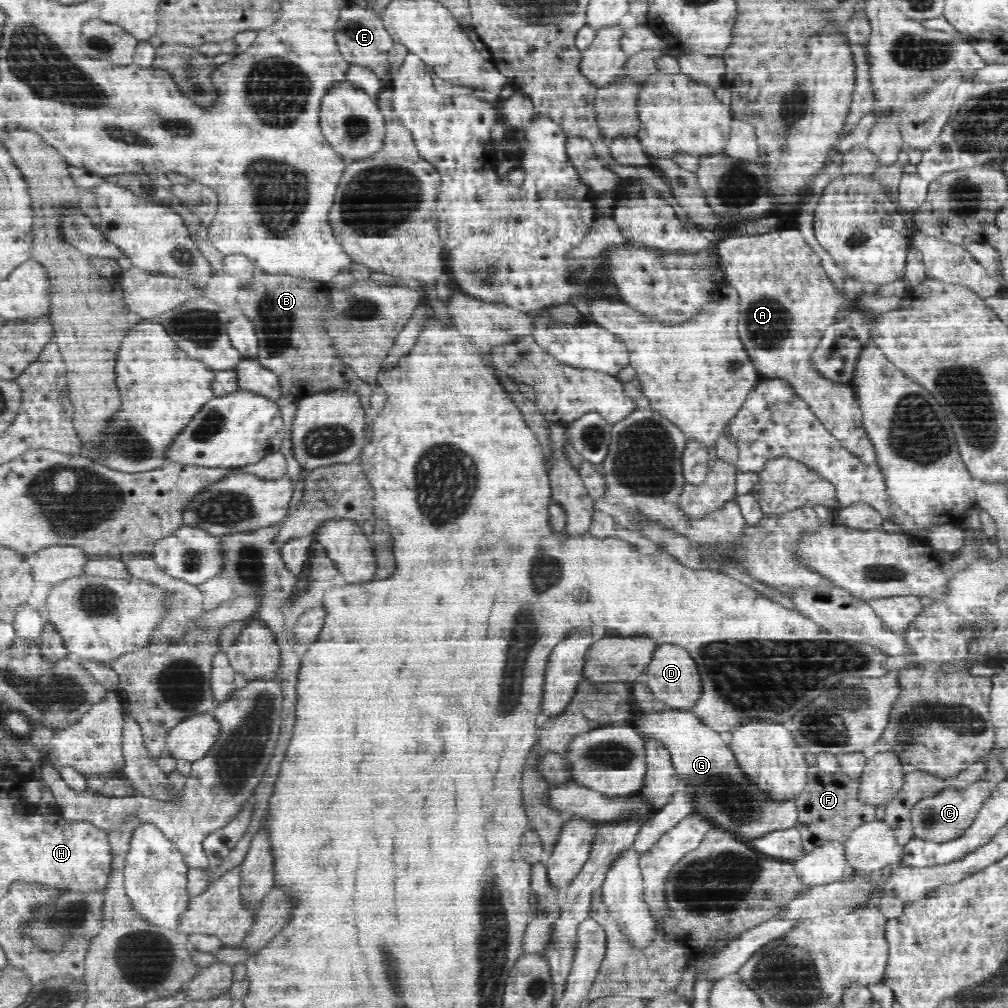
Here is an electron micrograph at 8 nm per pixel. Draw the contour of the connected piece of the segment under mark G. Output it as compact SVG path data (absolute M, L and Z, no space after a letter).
M664 709L659 713L642 713L638 710L638 716L633 719L633 725L644 736L651 736L661 740L666 749L670 750L673 770L680 777L678 783L683 784L684 791L689 792L688 800L692 803L692 816L711 824L714 829L728 832L738 838L760 838L770 832L780 829L788 829L797 825L799 818L795 799L786 796L784 800L772 796L766 789L760 789L760 785L752 781L740 762L734 756L734 752L728 748L728 744L722 740L720 732L714 732L704 721L694 714L694 711L674 711Z

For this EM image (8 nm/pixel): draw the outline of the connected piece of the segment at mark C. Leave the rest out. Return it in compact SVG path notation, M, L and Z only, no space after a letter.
M980 778L968 785L950 785L938 793L922 796L912 806L909 818L912 836L938 844L962 836L976 819L980 806L992 794L993 785L985 778Z

